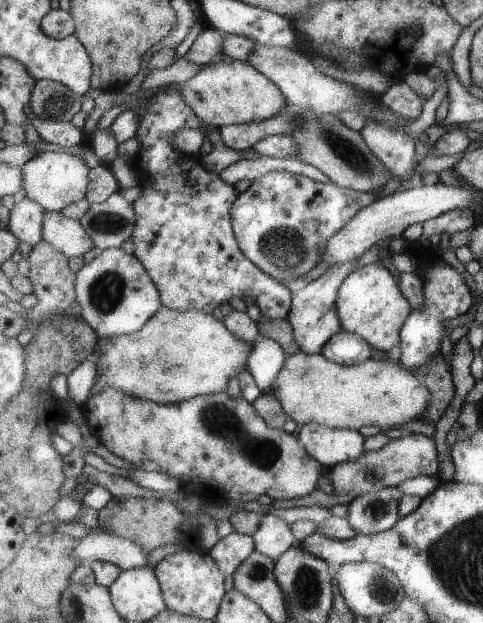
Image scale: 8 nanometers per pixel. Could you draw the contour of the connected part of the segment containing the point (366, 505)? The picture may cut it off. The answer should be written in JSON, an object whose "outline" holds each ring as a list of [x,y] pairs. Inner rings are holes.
{"outline":[[[399,487],[357,496],[348,506],[348,520],[358,535],[373,535],[395,527],[401,520],[400,503],[404,498]]]}

